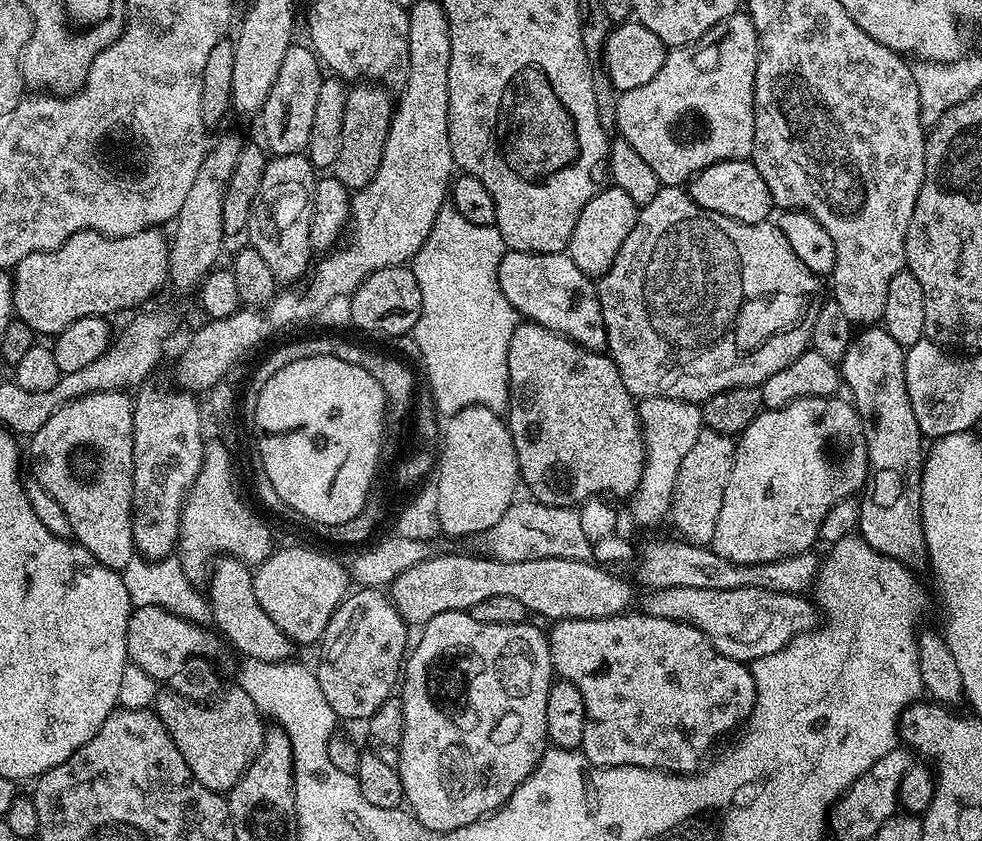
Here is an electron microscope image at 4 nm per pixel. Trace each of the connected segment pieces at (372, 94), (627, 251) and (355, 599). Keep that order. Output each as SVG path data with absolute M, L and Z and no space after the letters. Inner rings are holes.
M352 86L348 88L348 97L346 98L346 114L342 114L342 146L338 150L338 158L334 165L334 175L336 179L341 180L345 188L349 190L362 190L368 185L374 178L374 174L378 174L378 166L382 162L382 150L386 146L386 134L388 133L388 127L392 121L392 114L394 111L393 97L388 97L386 93L380 88L360 88L364 86Z
M662 186L658 190L658 194L654 194L654 202L643 205L637 211L634 230L630 230L630 234L626 234L626 242L622 242L622 250L618 250L618 258L614 258L612 265L608 267L603 276L599 277L596 284L596 296L600 300L602 318L608 335L606 352L618 366L618 374L622 374L622 382L628 393L633 398L665 396L671 400L703 402L722 390L762 385L766 382L766 378L770 378L770 374L778 374L778 370L786 370L786 366L790 366L790 362L794 362L794 358L809 351L814 322L818 318L818 310L826 296L825 293L820 293L821 277L814 275L809 268L802 268L799 264L792 262L789 263L788 268L788 300L784 297L784 292L780 289L779 256L780 248L782 252L785 245L786 234L782 234L782 230L775 223L747 224L738 222L734 218L726 218L726 214L706 210L698 202L690 199L683 187Z
M357 587L355 591L345 595L340 601L323 636L320 637L320 665L315 665L314 671L318 678L318 686L322 686L322 695L326 697L326 702L330 702L336 717L341 721L366 722L374 714L374 710L378 710L378 706L382 706L382 702L389 700L397 691L398 681L406 663L406 653L410 648L410 628L400 616L400 611L392 605L391 595L387 591L361 587Z

